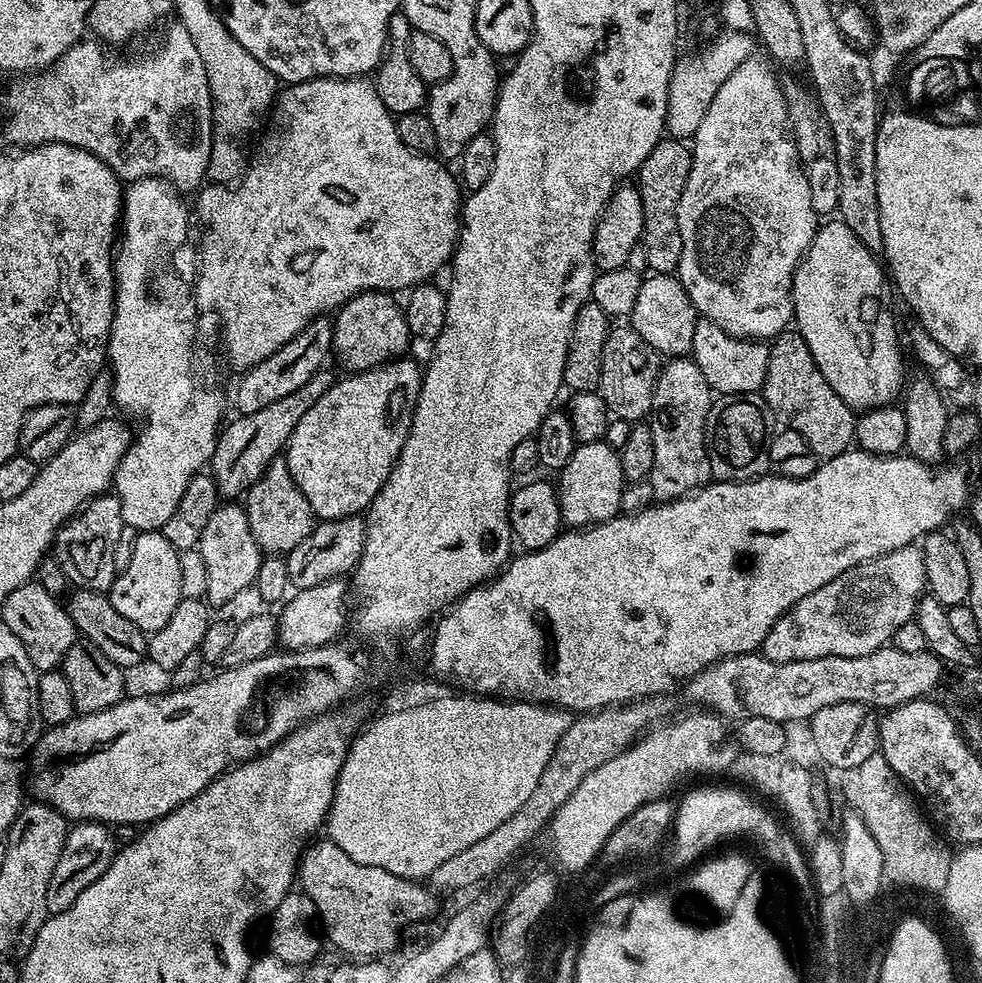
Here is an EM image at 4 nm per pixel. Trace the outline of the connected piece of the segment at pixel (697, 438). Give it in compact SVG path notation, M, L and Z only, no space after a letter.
M672 358L661 367L650 416L650 427L654 434L654 466L650 479L657 501L679 500L682 496L695 493L713 479L708 445L704 443L704 427L708 421L708 412L712 409L713 399L714 393L709 388L706 378L702 378L702 370L698 370L691 358Z

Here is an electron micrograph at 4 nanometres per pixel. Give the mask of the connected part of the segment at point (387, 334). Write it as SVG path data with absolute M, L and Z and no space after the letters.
M360 292L338 309L332 320L332 352L334 360L341 364L348 374L365 372L391 360L401 359L408 348L410 333L404 317L404 309L395 304L386 292Z

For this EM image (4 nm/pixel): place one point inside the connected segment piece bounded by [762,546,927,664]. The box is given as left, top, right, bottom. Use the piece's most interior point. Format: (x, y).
(860, 612)

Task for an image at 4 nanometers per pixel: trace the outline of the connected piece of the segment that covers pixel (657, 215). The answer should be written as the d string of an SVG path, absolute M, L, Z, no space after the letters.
M665 138L650 150L646 162L642 162L638 173L638 187L642 198L644 229L640 235L644 260L653 273L675 273L682 258L682 234L678 230L678 202L692 169L692 153L689 145L680 138Z

